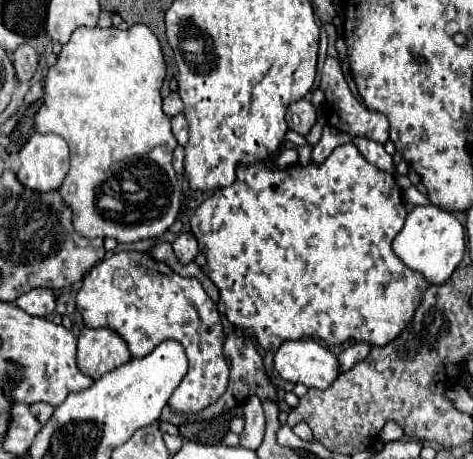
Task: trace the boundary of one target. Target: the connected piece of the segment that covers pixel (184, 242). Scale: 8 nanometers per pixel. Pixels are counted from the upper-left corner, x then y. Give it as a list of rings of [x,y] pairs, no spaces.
[[[179,233],[177,239],[173,241],[173,251],[181,263],[191,263],[199,255],[195,235],[193,233]]]

